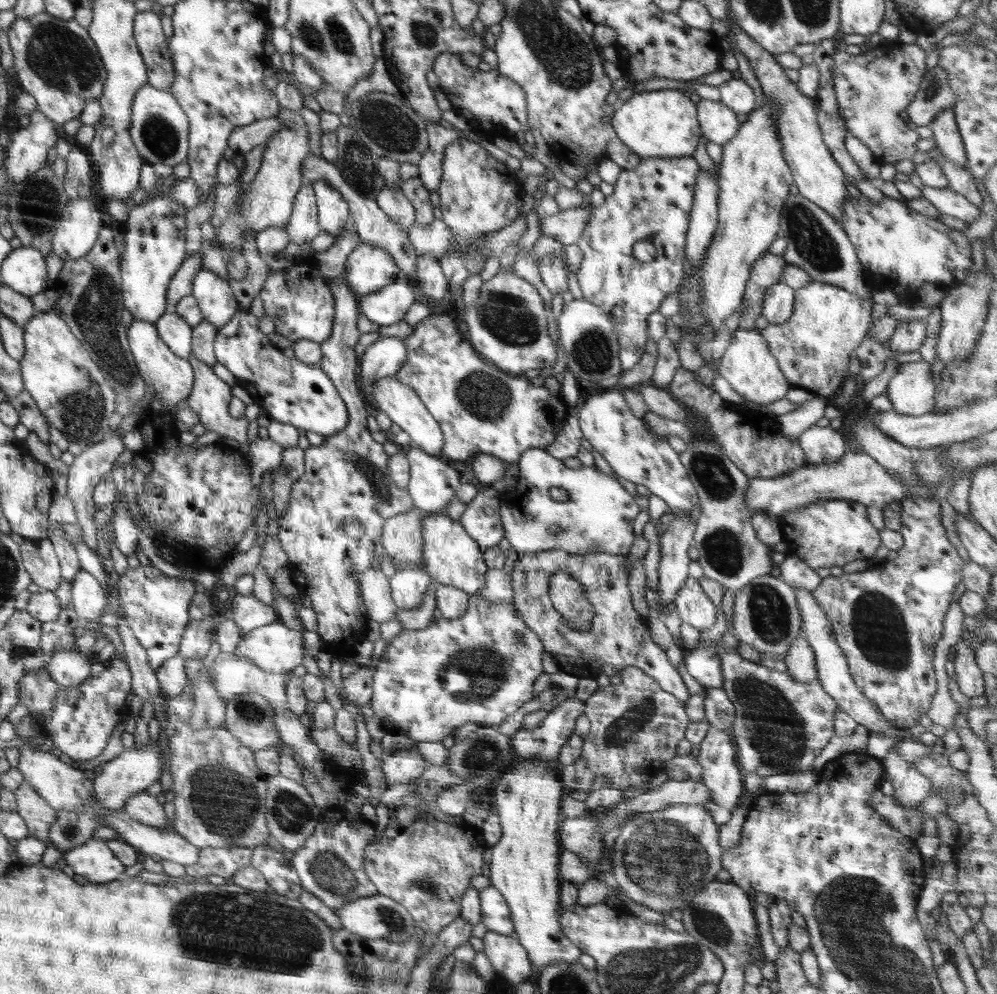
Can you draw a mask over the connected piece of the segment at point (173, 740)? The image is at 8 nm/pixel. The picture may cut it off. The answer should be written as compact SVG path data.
M120 608L120 619L118 621L118 636L120 636L120 640L122 641L122 646L124 647L123 656L126 660L129 661L129 668L133 671L133 686L134 686L134 694L139 696L142 700L148 700L149 702L154 703L155 710L155 719L158 721L159 730L162 730L166 735L166 738L169 740L169 750L172 753L170 756L170 774L172 775L173 780L173 790L175 797L173 800L174 808L175 808L175 818L174 825L171 826L171 830L175 831L177 834L180 834L184 839L189 840L190 844L194 844L194 846L203 849L208 847L228 847L228 846L238 846L244 848L256 848L260 845L266 845L269 836L268 828L266 828L266 819L265 819L265 796L267 795L267 780L268 775L264 774L256 764L254 753L255 751L251 751L250 748L246 748L242 746L242 743L226 728L225 724L220 725L218 728L207 728L207 729L193 729L188 723L185 723L183 720L178 718L178 715L165 705L164 696L162 696L162 692L159 686L159 681L157 680L157 676L155 675L155 671L150 668L148 664L147 654L144 650L144 647L135 639L134 634L128 628L128 624L126 624L124 608Z

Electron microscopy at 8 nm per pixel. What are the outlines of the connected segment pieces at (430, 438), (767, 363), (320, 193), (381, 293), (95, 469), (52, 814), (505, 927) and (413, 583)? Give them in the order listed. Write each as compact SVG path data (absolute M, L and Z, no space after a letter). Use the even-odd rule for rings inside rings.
M395 376L375 378L372 386L378 410L387 414L393 424L397 424L404 432L409 434L410 445L421 448L424 452L437 457L443 454L443 432L438 421L430 414L413 388L400 382Z
M738 327L734 331L728 349L726 349L726 353L721 359L719 362L719 374L747 402L766 406L784 398L788 389L792 387L782 374L776 358L770 354L765 338L756 327L750 330L742 330Z
M311 182L317 203L317 220L322 231L336 235L346 228L349 222L349 205L344 197L328 182Z
M398 278L394 282L379 288L377 291L358 298L362 314L379 326L390 326L403 320L408 308L420 299L405 278Z
M110 433L106 440L101 440L83 449L80 455L74 456L73 463L69 466L67 474L67 497L72 501L77 523L82 528L83 542L98 556L97 549L99 538L97 536L96 523L94 523L95 504L93 494L95 486L113 469L116 462L123 459L122 452L126 451L122 436L119 433Z
M23 781L13 792L17 798L16 812L24 819L28 837L49 839L49 831L57 822L57 809L46 801L29 782Z
M490 885L479 892L481 921L487 930L513 935L514 925L506 900L497 888Z
M402 568L389 578L390 595L398 610L416 609L433 584L432 578L420 568Z

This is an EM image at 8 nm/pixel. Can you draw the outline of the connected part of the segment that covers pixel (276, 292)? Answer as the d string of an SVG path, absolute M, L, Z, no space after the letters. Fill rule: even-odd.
M280 272L269 274L259 295L265 314L275 322L275 332L279 332L294 343L302 339L319 343L328 340L333 329L335 298L321 274L304 278L294 290L288 286L286 278Z

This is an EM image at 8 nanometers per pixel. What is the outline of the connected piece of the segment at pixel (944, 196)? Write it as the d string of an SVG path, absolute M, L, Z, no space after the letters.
M924 185L921 190L924 198L929 200L943 215L952 216L971 224L980 217L981 208L974 205L968 198L949 187L932 188Z

